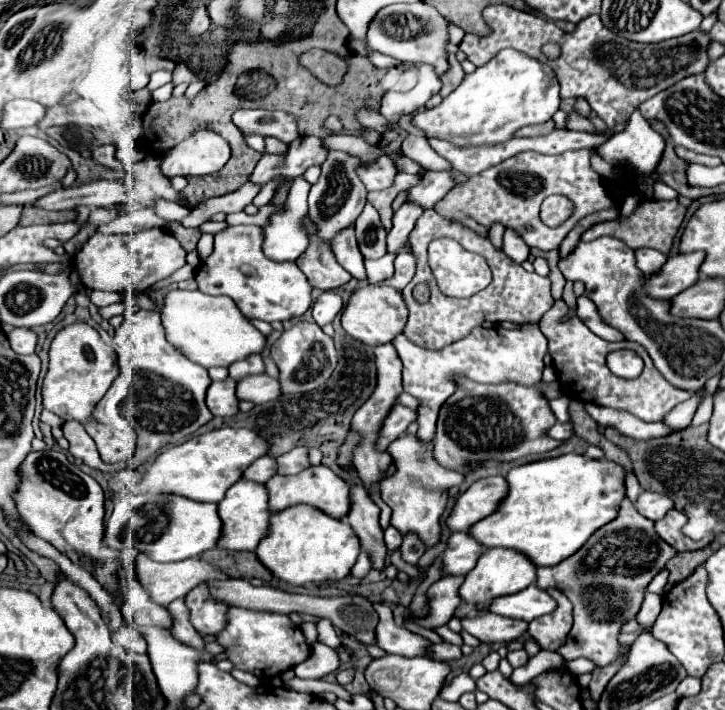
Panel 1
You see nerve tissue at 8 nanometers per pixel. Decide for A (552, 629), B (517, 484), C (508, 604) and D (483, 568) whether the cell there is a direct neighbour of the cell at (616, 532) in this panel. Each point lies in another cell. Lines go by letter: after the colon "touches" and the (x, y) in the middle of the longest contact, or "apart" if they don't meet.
A: touches (571, 612)
B: touches (588, 538)
C: touches (539, 587)
D: touches (536, 574)

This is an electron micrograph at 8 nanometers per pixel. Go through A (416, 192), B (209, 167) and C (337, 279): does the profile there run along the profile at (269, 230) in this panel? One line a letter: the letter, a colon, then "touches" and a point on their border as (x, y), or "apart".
A: apart
B: apart
C: touches (306, 248)

